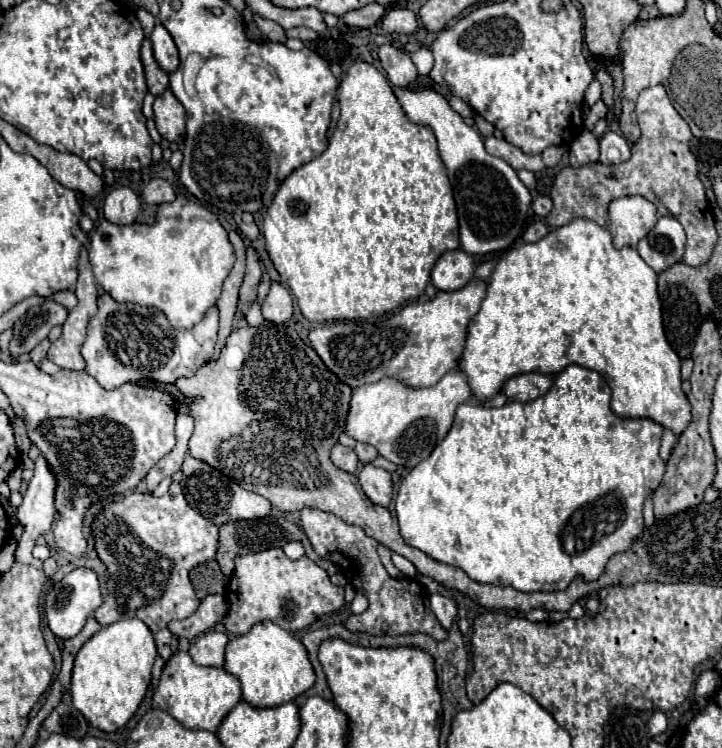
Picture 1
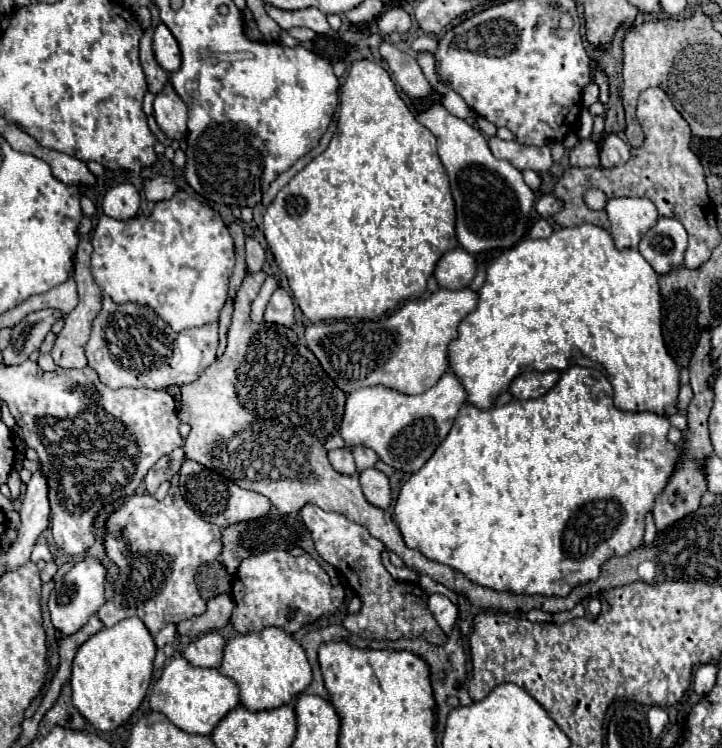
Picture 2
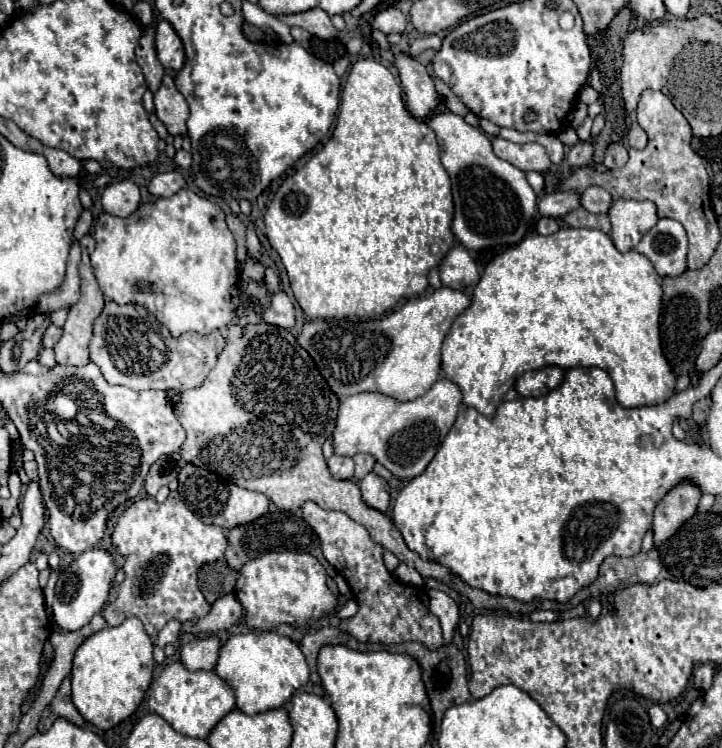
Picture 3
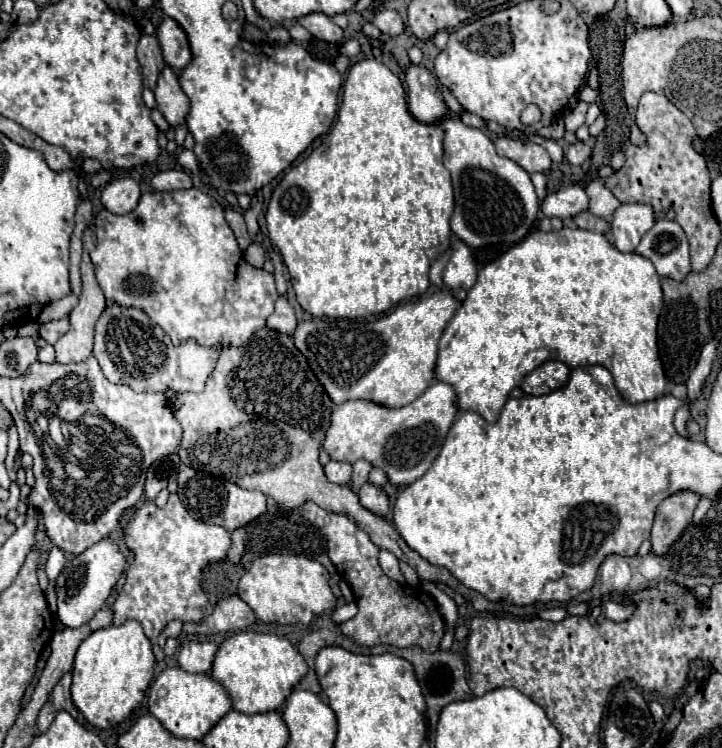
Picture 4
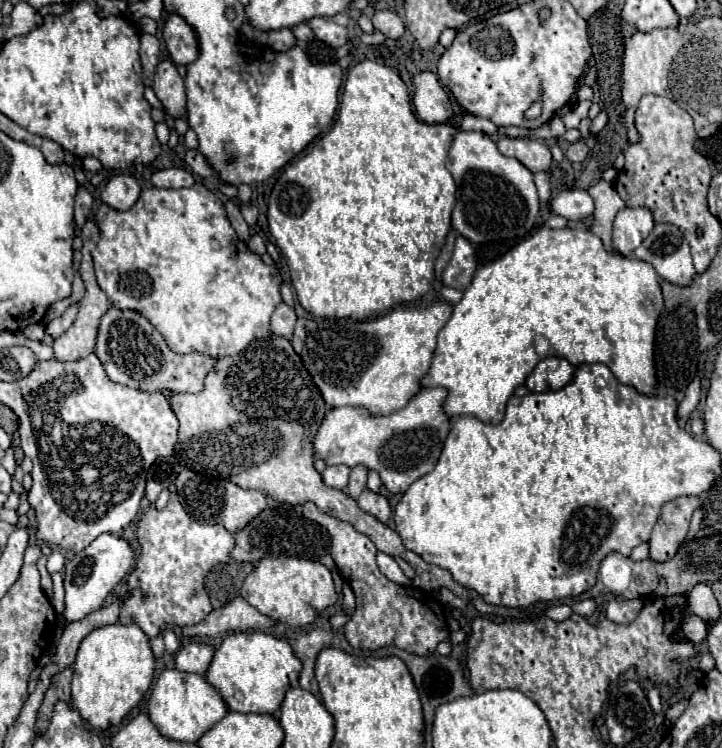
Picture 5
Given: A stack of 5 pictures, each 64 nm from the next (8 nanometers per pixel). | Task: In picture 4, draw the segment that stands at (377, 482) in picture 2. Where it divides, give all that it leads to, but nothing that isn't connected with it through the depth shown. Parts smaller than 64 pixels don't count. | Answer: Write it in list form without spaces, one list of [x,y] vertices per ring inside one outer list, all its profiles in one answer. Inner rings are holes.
[[[366,482],[366,484],[360,488],[358,496],[360,496],[360,504],[362,504],[364,508],[372,510],[374,514],[384,514],[384,516],[388,514],[388,496],[386,496],[384,488],[378,488],[376,484]]]

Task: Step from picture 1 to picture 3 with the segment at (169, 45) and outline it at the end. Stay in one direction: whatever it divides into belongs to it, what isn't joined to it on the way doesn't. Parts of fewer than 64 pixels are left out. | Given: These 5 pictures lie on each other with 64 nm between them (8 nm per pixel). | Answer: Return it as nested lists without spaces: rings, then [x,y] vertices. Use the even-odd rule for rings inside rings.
[[[162,20],[156,28],[156,52],[158,52],[158,60],[168,70],[176,72],[184,66],[186,56],[184,56],[182,42],[166,20]]]

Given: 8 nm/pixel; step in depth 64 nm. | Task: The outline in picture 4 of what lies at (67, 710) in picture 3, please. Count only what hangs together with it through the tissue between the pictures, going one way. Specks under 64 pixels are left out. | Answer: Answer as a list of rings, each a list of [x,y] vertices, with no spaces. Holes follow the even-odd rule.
[[[64,674],[62,680],[56,684],[56,688],[52,690],[52,696],[50,700],[46,702],[46,706],[40,710],[40,716],[38,716],[38,730],[40,732],[46,732],[48,726],[52,724],[54,716],[58,712],[68,712],[72,718],[78,718],[78,710],[74,708],[72,704],[72,698],[70,698],[70,678],[72,674]]]

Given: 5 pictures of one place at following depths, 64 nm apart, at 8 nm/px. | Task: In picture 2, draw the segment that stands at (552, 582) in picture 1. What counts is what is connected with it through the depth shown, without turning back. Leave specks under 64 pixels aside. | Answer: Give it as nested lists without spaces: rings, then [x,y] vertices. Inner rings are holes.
[[[570,366],[560,374],[556,386],[536,398],[518,402],[512,400],[506,406],[480,410],[474,404],[464,404],[456,416],[456,422],[448,434],[448,438],[436,448],[432,458],[414,472],[396,498],[394,516],[396,524],[402,532],[402,538],[408,548],[420,550],[430,560],[448,564],[450,568],[468,576],[474,584],[496,588],[496,590],[510,590],[516,594],[542,594],[542,596],[566,596],[576,584],[584,584],[596,580],[600,574],[600,566],[612,556],[624,556],[630,550],[638,548],[644,538],[644,514],[652,510],[656,494],[666,486],[668,476],[672,474],[674,462],[678,460],[678,448],[666,440],[670,430],[670,422],[658,414],[632,414],[614,408],[612,404],[612,388],[608,378],[596,368],[584,366]]]

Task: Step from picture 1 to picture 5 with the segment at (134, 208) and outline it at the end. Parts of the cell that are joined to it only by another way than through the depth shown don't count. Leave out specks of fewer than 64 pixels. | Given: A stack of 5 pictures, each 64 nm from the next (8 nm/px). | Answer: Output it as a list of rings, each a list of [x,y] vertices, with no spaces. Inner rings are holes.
[[[114,176],[102,190],[102,202],[114,210],[130,210],[140,196],[140,186],[132,176]]]

